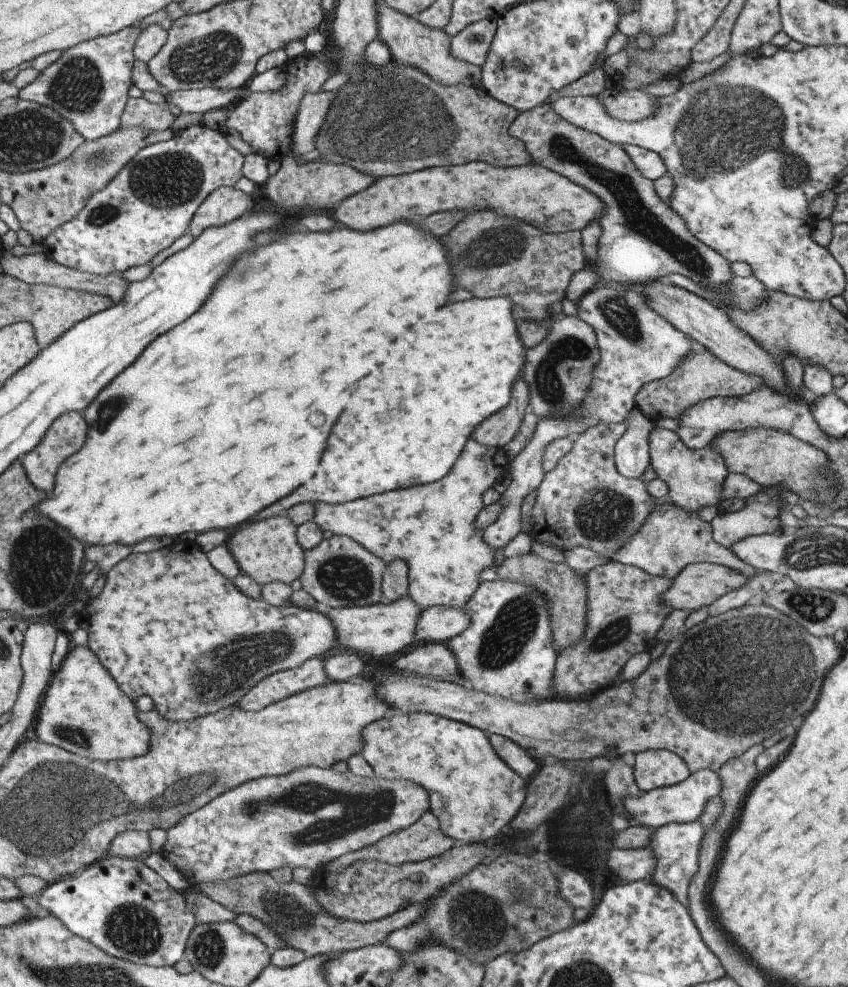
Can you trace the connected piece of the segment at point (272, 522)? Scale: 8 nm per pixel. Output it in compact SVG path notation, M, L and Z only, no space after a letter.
M273 516L257 524L247 524L237 530L223 545L230 552L238 569L258 585L279 581L290 584L300 578L304 569L304 550L296 541L296 524L287 516Z

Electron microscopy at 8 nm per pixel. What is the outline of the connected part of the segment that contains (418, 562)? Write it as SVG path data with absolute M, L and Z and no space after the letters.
M469 440L449 472L439 480L341 504L315 504L311 521L321 531L348 536L386 565L392 561L406 562L408 596L420 610L435 605L463 609L481 584L479 574L483 568L497 568L503 559L522 557L531 552L521 543L495 552L484 543L484 530L474 525L484 507L483 492L491 488L497 477L508 468L495 462L493 458L497 452L496 447L486 447L476 440Z

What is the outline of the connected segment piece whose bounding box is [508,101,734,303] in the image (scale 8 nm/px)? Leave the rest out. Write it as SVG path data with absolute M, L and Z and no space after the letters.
M550 101L518 113L509 125L508 133L525 145L535 164L568 178L573 184L592 192L603 203L603 210L598 218L602 233L597 241L596 260L585 264L581 270L570 276L564 293L565 299L577 303L593 287L611 284L620 288L629 288L650 283L660 276L668 276L671 273L690 278L699 287L708 289L711 293L719 293L728 286L734 275L729 269L726 258L699 242L687 230L683 219L668 207L667 202L655 194L653 181L641 176L629 155L618 144L610 143L594 132L569 124L569 121L563 120L553 112Z

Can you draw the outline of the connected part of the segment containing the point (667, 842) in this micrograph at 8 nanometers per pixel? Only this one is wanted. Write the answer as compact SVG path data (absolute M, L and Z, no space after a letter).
M689 821L686 823L669 823L659 828L652 829L647 847L654 856L655 864L651 872L651 880L659 884L661 888L667 888L677 902L687 906L687 882L697 870L697 852L701 842L705 827L699 821Z

